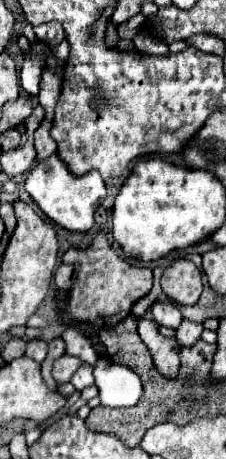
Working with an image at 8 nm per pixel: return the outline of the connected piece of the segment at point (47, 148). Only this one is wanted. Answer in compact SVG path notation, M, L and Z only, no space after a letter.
M52 112L44 116L44 122L34 132L34 148L36 148L36 162L46 160L56 152L56 142L50 138L50 126L52 126Z

